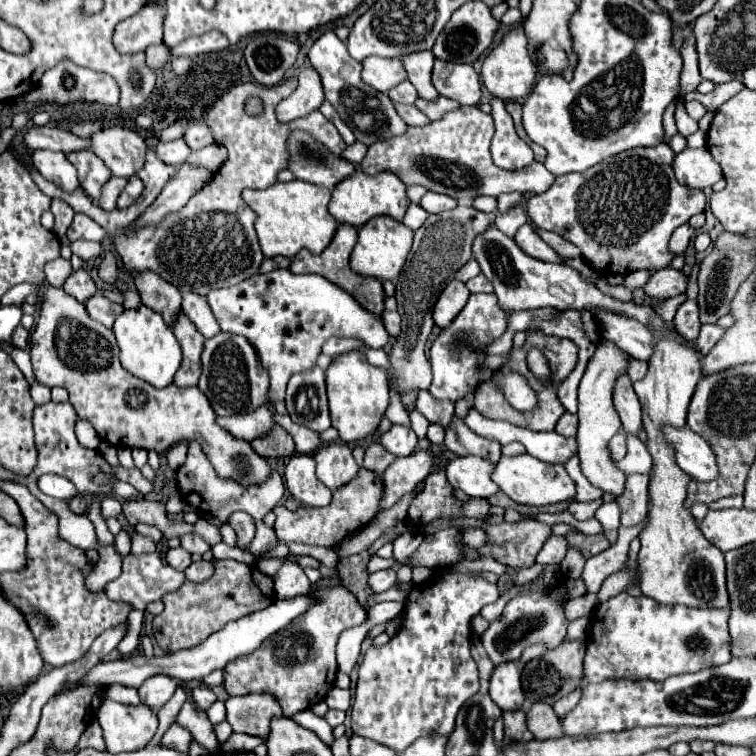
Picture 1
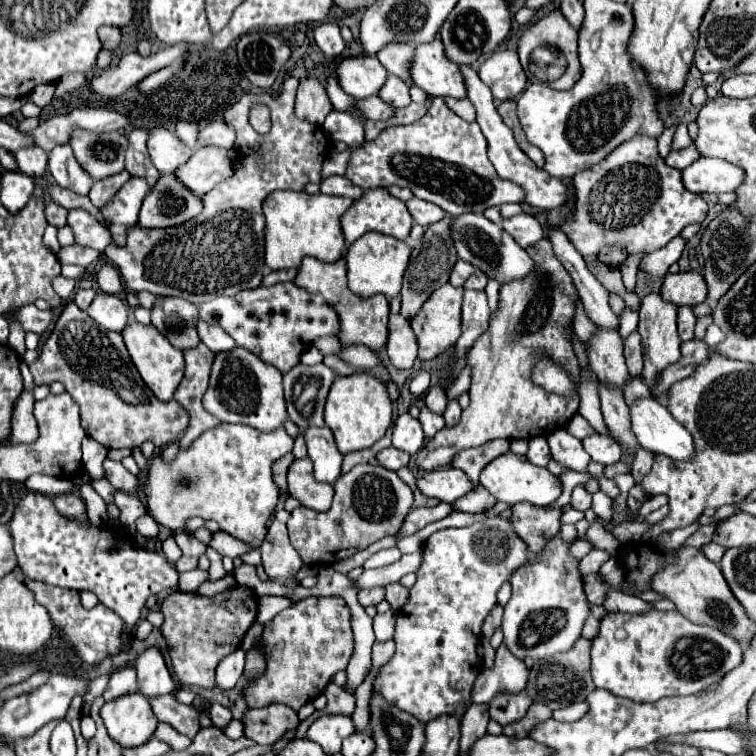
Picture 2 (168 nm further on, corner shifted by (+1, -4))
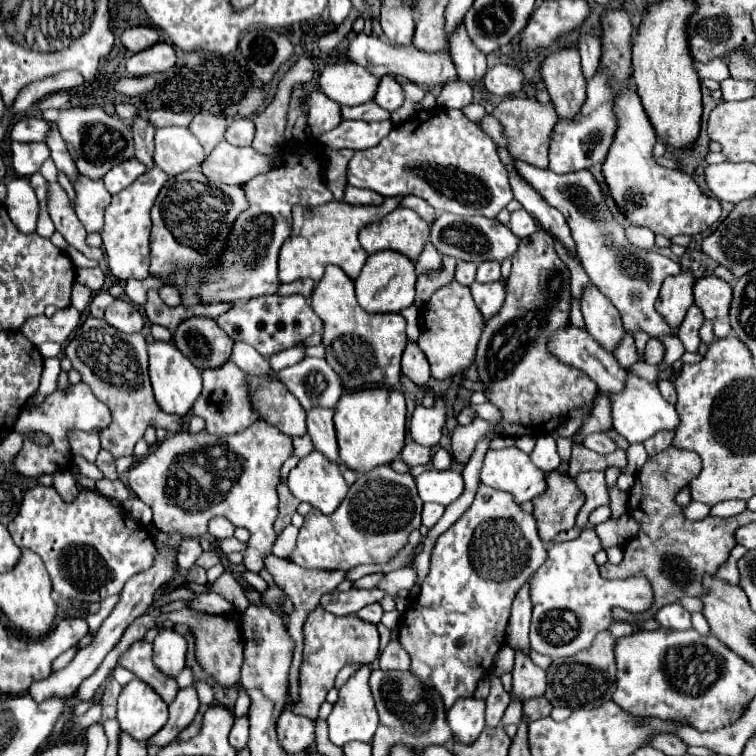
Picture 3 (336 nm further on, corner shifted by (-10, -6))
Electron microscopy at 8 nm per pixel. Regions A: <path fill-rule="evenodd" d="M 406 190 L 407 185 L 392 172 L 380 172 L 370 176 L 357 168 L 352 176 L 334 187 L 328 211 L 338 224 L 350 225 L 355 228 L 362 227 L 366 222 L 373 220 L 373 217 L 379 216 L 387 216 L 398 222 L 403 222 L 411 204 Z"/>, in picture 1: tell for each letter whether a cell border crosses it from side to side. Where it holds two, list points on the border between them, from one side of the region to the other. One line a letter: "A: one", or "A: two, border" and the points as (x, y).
A: one

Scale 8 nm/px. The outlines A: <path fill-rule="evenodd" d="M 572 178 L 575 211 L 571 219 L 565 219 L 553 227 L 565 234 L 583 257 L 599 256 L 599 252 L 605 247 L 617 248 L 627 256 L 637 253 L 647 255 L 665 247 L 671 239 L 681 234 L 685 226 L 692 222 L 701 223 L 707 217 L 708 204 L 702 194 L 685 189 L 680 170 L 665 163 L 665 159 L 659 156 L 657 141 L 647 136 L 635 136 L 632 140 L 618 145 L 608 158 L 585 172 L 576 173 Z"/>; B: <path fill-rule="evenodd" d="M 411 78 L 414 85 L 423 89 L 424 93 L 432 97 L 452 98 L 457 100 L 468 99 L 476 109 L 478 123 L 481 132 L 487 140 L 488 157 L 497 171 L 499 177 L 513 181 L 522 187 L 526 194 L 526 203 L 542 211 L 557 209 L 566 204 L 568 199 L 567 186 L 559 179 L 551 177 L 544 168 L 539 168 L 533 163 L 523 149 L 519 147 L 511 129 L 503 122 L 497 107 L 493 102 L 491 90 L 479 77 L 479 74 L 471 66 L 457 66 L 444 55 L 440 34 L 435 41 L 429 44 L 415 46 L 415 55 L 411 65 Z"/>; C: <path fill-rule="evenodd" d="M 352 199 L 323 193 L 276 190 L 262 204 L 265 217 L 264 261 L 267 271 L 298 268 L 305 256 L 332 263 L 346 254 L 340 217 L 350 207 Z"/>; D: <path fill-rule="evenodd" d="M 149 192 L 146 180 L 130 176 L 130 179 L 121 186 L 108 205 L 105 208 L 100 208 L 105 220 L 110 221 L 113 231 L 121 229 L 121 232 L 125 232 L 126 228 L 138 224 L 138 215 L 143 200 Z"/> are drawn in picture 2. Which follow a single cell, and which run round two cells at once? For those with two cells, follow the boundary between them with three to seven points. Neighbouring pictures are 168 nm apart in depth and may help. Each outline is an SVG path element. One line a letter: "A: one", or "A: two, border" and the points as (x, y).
A: one
B: two, border (460, 66), (465, 81), (467, 97)
C: one
D: one

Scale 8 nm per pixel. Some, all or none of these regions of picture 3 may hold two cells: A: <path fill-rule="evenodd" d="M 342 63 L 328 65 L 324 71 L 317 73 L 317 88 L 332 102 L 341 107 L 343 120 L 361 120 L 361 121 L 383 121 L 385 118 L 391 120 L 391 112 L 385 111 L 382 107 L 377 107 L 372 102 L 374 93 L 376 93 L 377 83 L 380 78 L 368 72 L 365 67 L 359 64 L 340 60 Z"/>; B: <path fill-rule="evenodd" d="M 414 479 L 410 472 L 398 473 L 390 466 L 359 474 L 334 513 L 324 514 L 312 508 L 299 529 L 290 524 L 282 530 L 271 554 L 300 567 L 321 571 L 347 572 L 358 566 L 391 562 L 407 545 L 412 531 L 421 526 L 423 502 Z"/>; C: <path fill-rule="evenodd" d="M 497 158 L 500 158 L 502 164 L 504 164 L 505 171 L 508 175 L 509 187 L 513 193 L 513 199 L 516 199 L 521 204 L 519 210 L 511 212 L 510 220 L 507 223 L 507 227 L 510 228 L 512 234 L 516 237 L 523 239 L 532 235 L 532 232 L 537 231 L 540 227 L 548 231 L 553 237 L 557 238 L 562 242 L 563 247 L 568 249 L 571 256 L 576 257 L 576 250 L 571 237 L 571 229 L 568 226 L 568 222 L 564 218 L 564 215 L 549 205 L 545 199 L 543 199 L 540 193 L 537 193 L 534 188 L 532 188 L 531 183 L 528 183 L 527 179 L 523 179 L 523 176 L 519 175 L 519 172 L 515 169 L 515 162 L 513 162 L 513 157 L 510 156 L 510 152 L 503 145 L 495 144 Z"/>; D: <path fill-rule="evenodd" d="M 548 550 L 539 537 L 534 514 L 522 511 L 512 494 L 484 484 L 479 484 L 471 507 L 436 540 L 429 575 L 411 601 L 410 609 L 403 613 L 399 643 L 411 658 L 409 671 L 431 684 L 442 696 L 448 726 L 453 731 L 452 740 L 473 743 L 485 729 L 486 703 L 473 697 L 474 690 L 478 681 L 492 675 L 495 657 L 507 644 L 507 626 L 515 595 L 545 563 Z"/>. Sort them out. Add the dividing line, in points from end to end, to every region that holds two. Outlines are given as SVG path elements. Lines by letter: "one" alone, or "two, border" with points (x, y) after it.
A: two, border (371, 100), (356, 104), (341, 108)
B: two, border (299, 529), (295, 545), (288, 556), (289, 559)
C: two, border (521, 208), (531, 216), (540, 226)
D: two, border (472, 697), (459, 697), (446, 709)

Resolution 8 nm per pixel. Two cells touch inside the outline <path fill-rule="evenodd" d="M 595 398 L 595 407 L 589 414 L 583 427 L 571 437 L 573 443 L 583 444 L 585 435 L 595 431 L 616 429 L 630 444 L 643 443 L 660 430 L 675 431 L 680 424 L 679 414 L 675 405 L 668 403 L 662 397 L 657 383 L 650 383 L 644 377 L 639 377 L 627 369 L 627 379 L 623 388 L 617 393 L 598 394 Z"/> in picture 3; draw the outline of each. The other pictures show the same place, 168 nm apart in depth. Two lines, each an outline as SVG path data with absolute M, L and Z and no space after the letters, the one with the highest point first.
M627 369L627 379L623 388L617 393L607 394L609 414L612 418L612 428L622 435L630 444L643 443L660 430L675 431L680 424L679 414L675 405L668 403L662 397L657 383L650 383L644 377L639 377Z
M598 394L595 398L595 407L589 414L583 427L571 437L573 443L583 444L585 435L595 431L605 431L612 427L612 418L609 414L609 400L607 394Z

